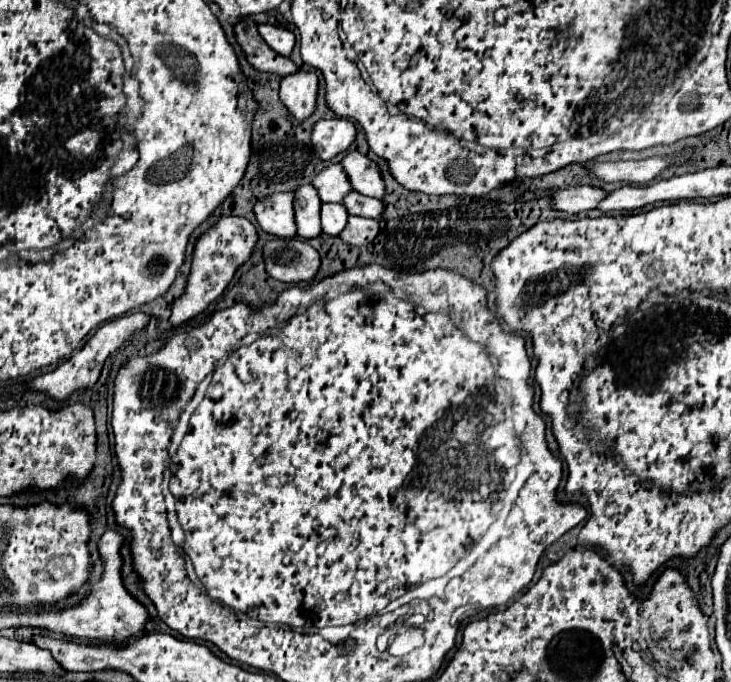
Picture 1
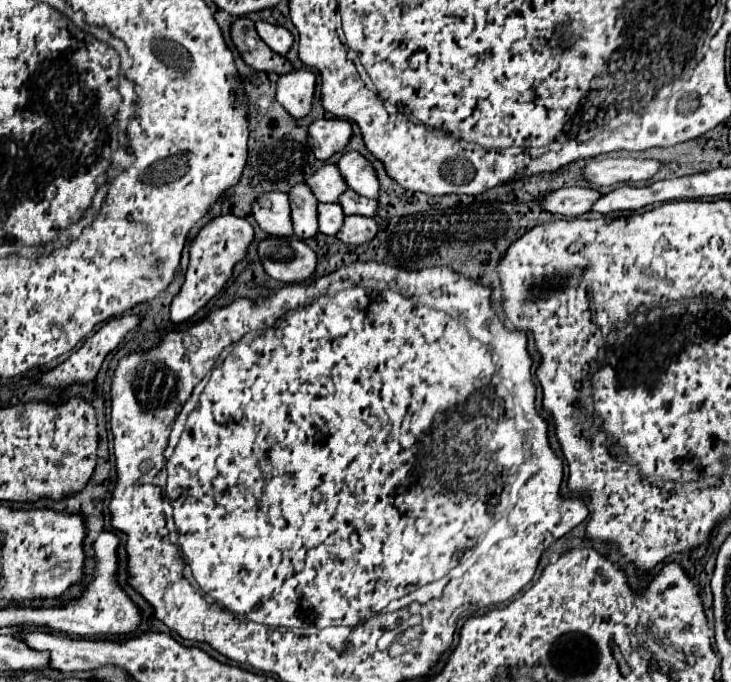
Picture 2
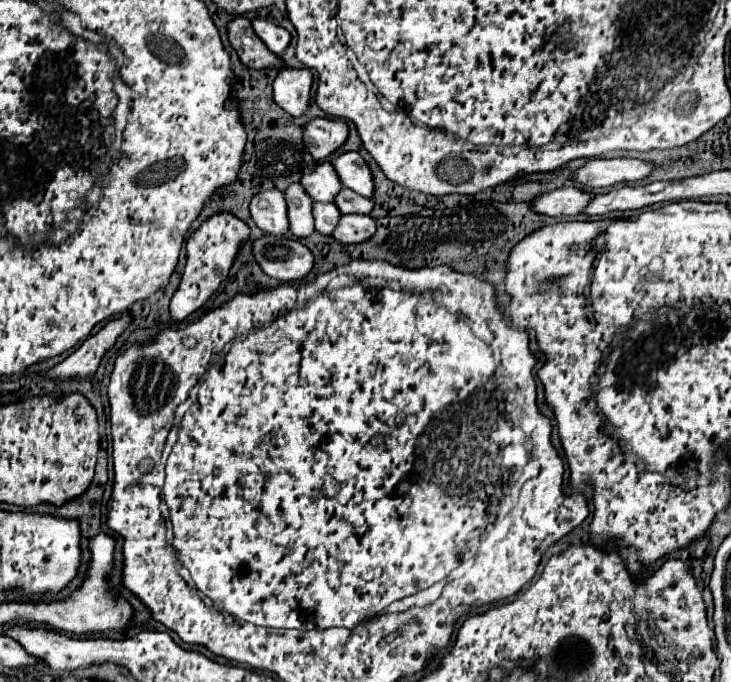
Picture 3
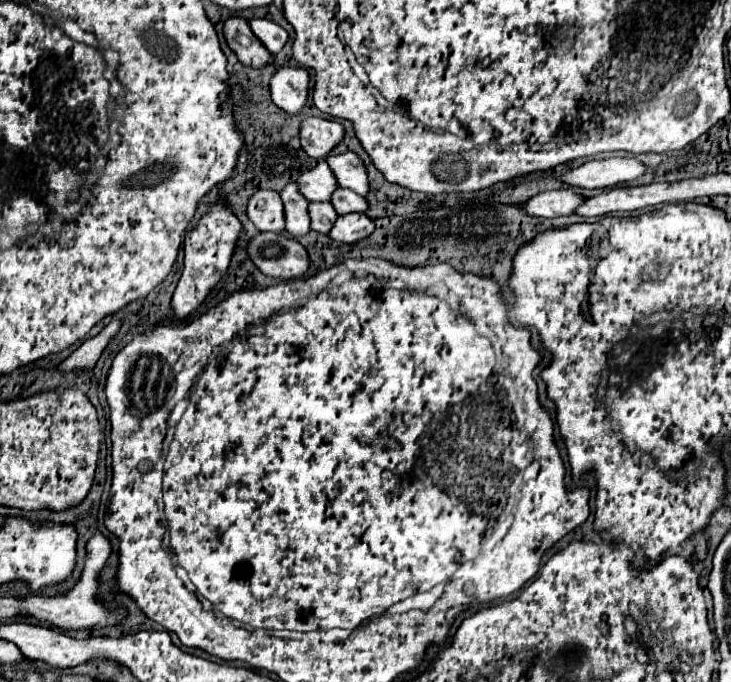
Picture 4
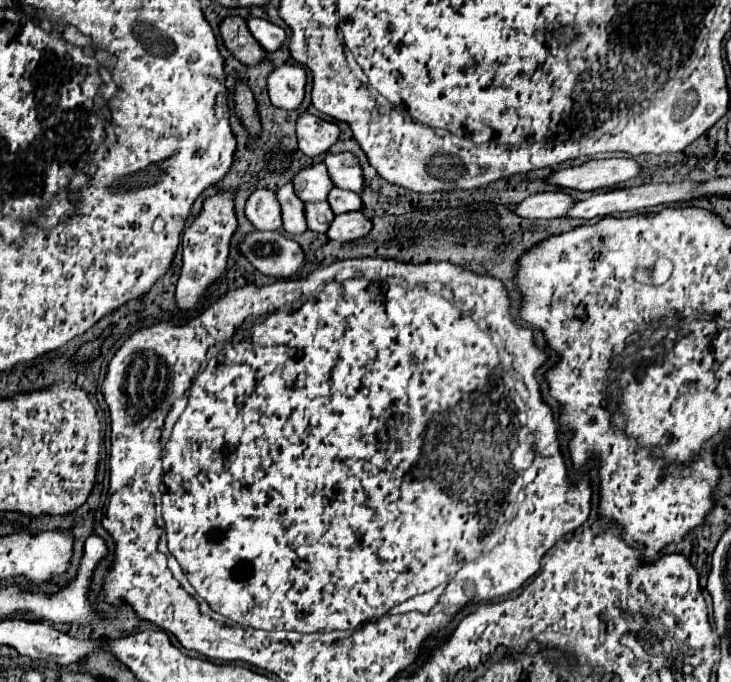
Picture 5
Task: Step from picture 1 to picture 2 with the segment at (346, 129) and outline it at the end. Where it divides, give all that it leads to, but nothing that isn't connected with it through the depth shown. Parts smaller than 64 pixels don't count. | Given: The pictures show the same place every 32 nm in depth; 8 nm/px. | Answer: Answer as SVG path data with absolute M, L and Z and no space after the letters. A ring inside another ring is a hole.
M314 120L308 126L308 146L318 160L328 160L334 152L346 148L352 128L346 120Z

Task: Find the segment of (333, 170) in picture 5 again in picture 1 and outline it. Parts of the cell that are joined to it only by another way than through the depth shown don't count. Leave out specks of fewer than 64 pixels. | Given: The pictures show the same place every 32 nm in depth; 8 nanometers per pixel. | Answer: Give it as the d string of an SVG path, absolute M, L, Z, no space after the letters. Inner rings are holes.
M354 150L348 156L344 156L340 164L356 192L370 198L384 196L384 182L378 172L378 166L372 160L368 160L364 154Z

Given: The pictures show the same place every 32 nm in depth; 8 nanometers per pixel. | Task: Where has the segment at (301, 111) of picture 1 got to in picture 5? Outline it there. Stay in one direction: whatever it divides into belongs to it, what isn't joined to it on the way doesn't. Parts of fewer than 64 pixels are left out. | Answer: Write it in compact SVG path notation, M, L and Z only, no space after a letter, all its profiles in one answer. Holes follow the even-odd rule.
M280 66L268 76L270 102L284 110L296 110L304 98L306 72L300 66Z

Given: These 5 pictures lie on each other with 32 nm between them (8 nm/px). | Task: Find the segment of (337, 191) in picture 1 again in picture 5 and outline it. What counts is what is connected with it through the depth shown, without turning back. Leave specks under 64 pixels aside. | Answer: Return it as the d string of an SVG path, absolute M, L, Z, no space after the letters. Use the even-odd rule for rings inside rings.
M322 162L296 172L292 184L294 184L296 196L300 196L300 200L304 200L304 202L326 200L330 188L332 188L332 180Z

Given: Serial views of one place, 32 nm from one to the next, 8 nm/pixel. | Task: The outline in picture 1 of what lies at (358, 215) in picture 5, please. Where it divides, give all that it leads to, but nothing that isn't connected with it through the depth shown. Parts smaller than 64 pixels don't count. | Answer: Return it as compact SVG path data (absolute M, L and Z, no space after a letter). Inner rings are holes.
M348 216L348 224L338 234L346 244L350 246L366 246L370 244L378 234L378 222L372 218L362 216Z

